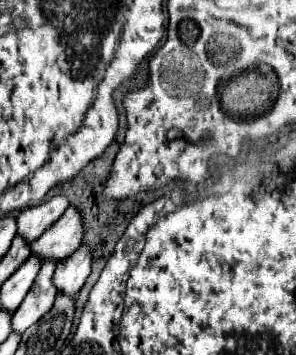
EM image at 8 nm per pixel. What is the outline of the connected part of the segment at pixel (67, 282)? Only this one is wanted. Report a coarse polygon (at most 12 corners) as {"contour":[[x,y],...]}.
{"contour":[[80,245],[56,265],[54,283],[74,297],[92,269],[92,249]]}

